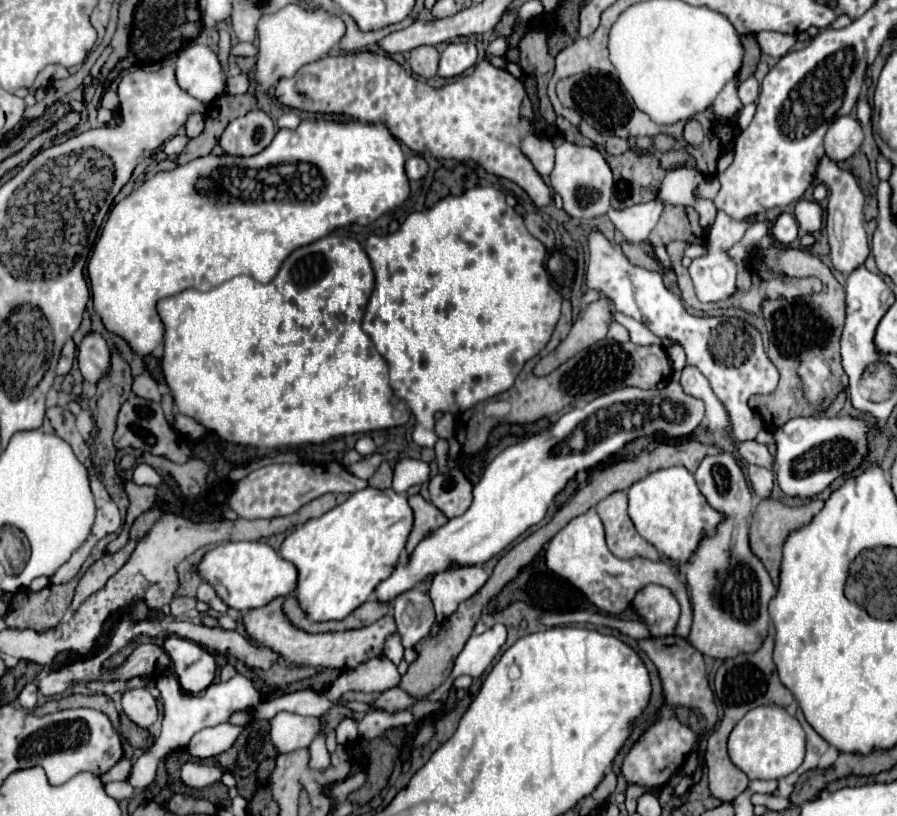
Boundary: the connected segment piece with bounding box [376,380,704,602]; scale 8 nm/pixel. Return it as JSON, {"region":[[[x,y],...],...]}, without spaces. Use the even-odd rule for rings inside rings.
{"region":[[[670,380],[662,390],[658,390],[658,388],[642,390],[642,388],[636,388],[636,386],[624,386],[624,388],[618,388],[618,390],[612,390],[608,394],[602,394],[602,396],[594,398],[592,402],[588,402],[582,408],[572,408],[570,412],[562,414],[560,420],[550,430],[538,432],[538,434],[502,450],[488,464],[488,468],[484,470],[484,476],[474,486],[472,506],[462,516],[448,520],[446,526],[432,532],[430,536],[426,536],[416,546],[416,550],[412,552],[408,562],[400,562],[394,568],[392,576],[378,584],[378,588],[376,588],[378,600],[392,602],[400,592],[420,586],[422,580],[428,574],[436,574],[436,572],[448,568],[450,564],[484,564],[486,560],[490,560],[492,556],[502,552],[520,534],[524,534],[530,526],[538,524],[546,516],[546,510],[552,504],[552,500],[556,498],[556,494],[562,492],[564,486],[568,484],[568,480],[574,478],[580,470],[590,470],[590,468],[606,462],[608,458],[616,456],[626,444],[630,444],[632,440],[636,440],[640,436],[654,436],[654,434],[664,434],[668,438],[690,436],[700,426],[702,418],[704,418],[704,402],[700,398],[694,398],[694,396],[686,394],[678,380]],[[652,396],[662,396],[662,398],[668,398],[672,402],[684,404],[686,412],[688,412],[684,422],[682,424],[670,424],[670,422],[658,418],[658,420],[644,422],[642,428],[622,429],[622,431],[616,432],[616,434],[612,434],[612,436],[608,436],[600,442],[594,442],[594,448],[590,446],[584,452],[572,450],[570,454],[566,454],[566,452],[556,450],[560,442],[566,442],[572,436],[572,432],[586,418],[596,414],[598,410],[610,408],[616,402],[636,403],[642,402],[642,400],[650,400]]]}

